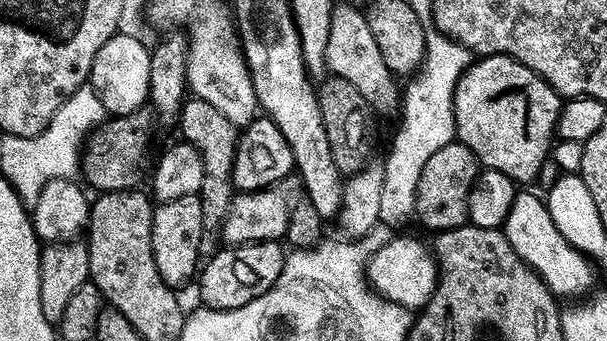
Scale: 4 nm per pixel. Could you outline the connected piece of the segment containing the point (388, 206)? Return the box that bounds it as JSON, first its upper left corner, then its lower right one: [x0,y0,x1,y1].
[379,28,472,226]

